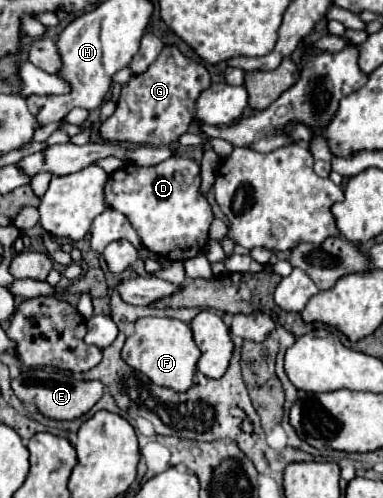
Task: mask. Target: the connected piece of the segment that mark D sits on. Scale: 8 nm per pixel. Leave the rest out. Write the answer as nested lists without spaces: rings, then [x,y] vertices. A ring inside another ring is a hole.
[[[170,157],[154,167],[124,165],[114,171],[106,183],[106,203],[130,219],[148,251],[170,261],[184,261],[204,249],[214,219],[198,187],[200,165],[188,157]]]

